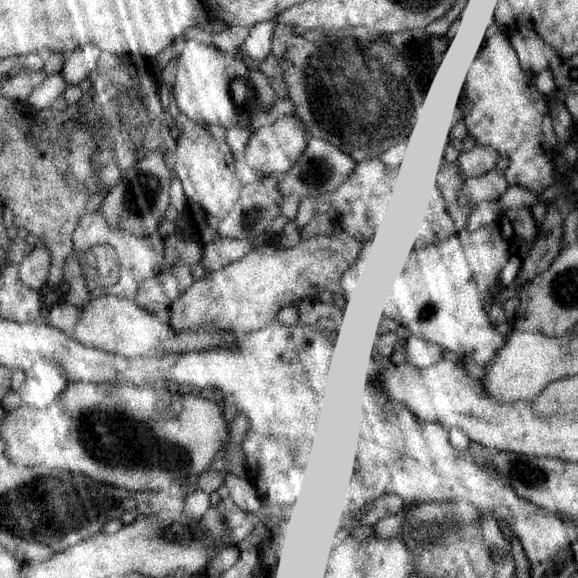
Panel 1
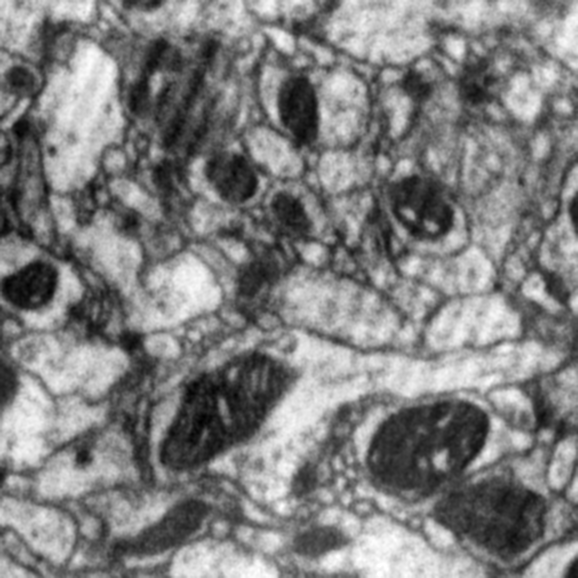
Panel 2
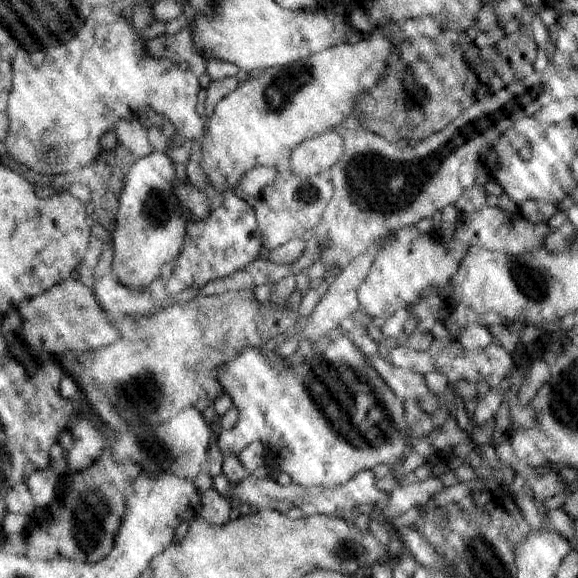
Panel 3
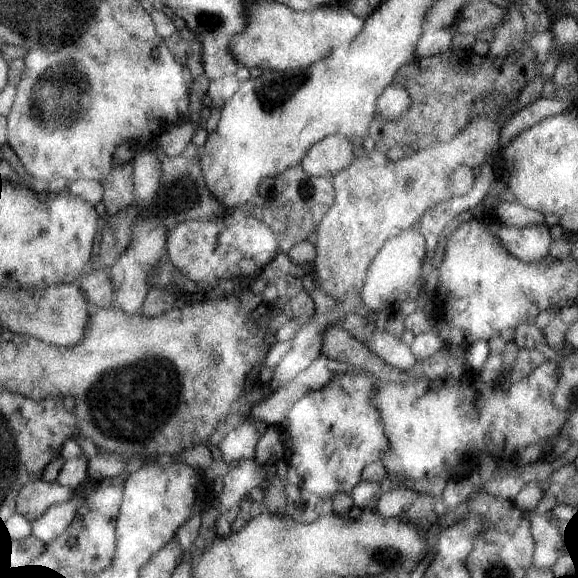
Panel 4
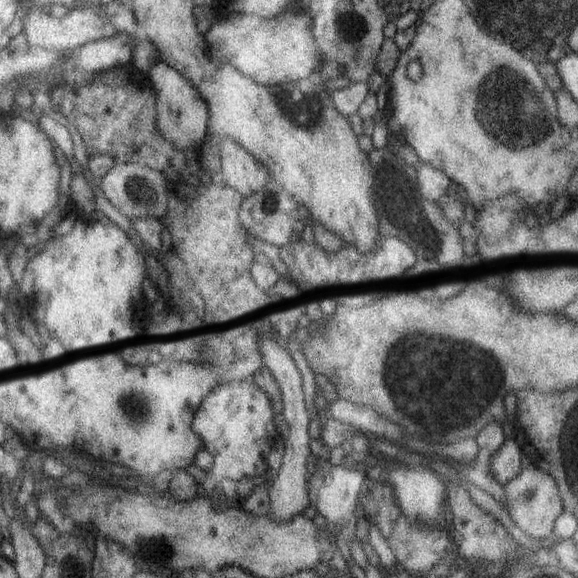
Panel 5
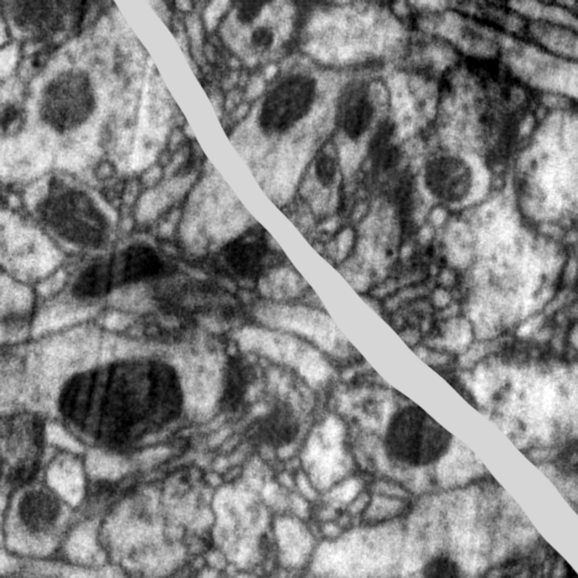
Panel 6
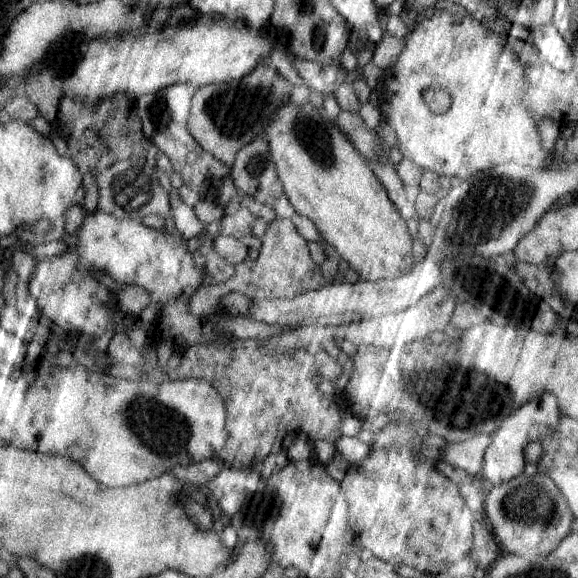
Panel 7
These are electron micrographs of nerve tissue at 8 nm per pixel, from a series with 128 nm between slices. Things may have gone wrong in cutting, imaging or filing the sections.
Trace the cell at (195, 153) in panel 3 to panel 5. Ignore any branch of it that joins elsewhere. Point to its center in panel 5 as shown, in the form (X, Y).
(346, 101)

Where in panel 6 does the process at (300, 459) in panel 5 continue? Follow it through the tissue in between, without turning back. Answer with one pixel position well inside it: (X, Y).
(294, 542)

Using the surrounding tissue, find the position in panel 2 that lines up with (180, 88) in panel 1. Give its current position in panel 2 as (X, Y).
(364, 98)

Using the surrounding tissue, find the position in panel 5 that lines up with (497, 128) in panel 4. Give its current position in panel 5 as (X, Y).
(81, 136)

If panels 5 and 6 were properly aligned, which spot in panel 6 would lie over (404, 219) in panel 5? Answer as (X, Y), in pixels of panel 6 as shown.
(167, 208)

